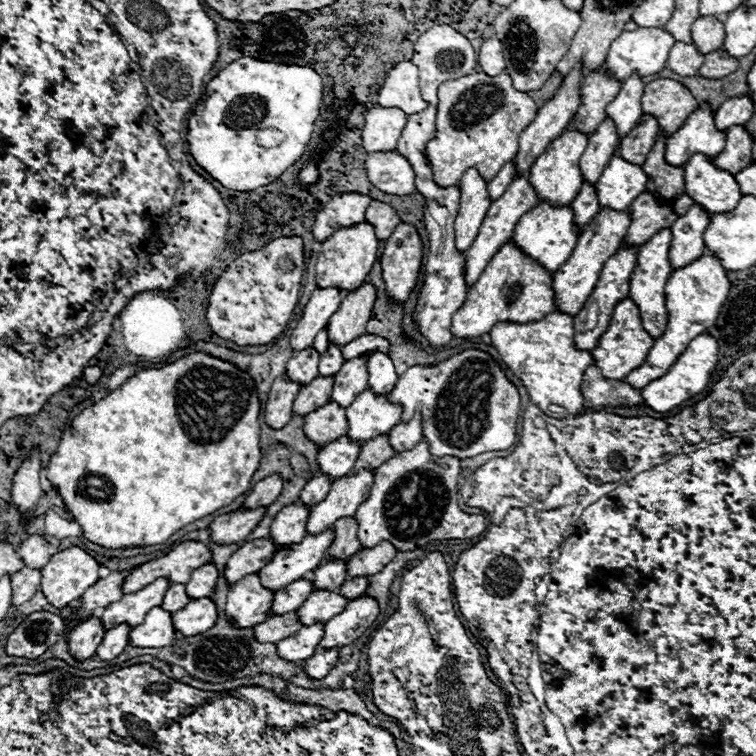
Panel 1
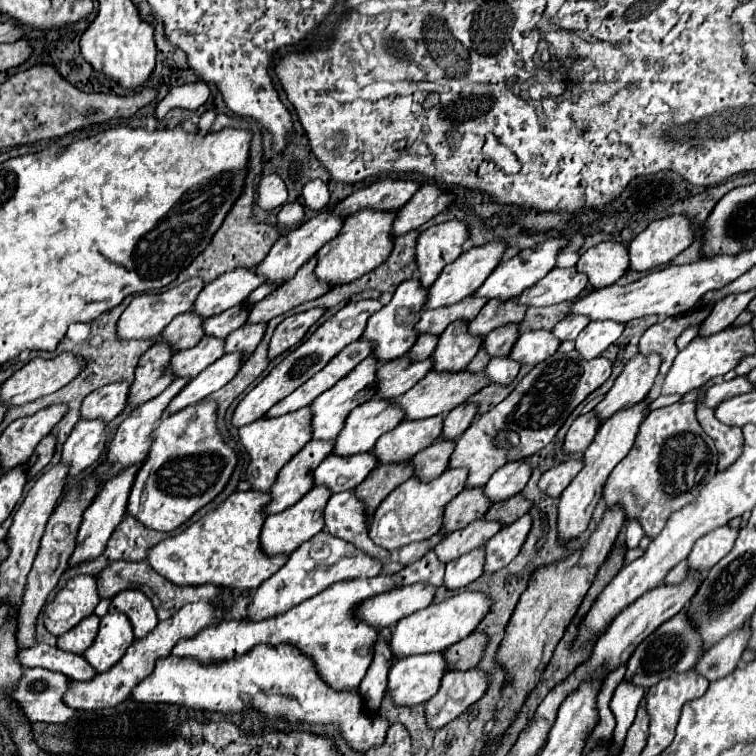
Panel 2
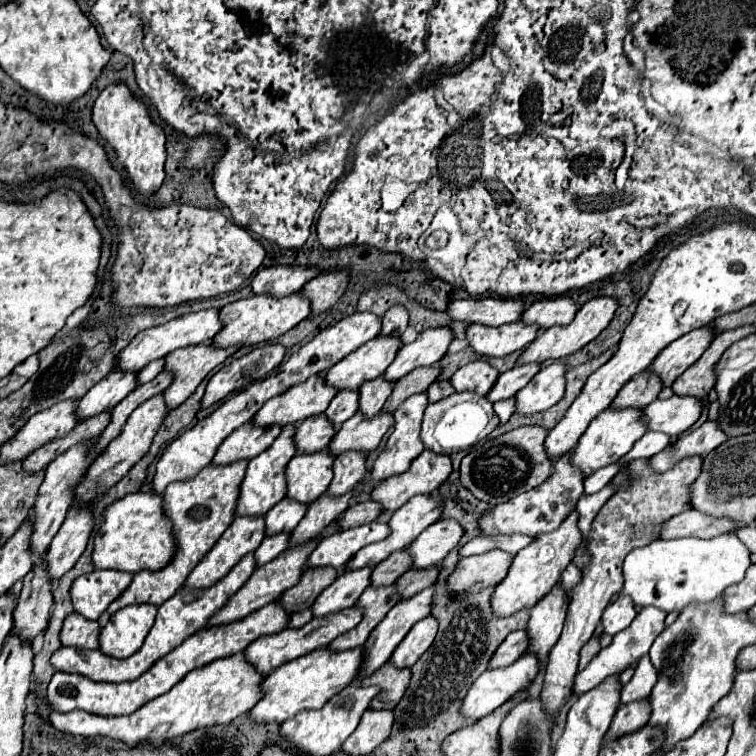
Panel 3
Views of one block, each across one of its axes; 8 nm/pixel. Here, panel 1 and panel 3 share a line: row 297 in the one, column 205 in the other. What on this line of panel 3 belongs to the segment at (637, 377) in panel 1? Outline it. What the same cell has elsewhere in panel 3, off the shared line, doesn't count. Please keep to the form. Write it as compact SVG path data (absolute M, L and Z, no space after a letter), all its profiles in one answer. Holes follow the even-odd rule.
M238 652L228 658L214 660L202 668L196 668L188 672L170 692L154 698L152 702L140 706L136 712L128 716L96 716L90 712L74 710L68 714L62 712L50 712L48 722L66 734L80 734L80 736L108 736L114 740L122 740L128 746L136 746L140 742L148 742L154 736L154 730L162 726L170 728L162 738L158 738L158 746L164 744L168 738L184 736L192 730L206 728L206 726L216 726L216 724L226 724L232 722L236 716L246 714L260 698L260 682L262 674L258 674L246 660L244 654Z

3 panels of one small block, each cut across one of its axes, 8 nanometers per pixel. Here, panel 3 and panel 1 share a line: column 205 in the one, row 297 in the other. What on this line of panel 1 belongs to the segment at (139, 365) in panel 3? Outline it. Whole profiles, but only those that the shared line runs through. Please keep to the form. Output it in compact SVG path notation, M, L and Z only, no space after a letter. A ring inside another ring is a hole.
M316 288L310 296L310 302L306 304L300 322L292 330L290 344L296 352L302 348L312 346L316 334L328 324L330 316L338 310L342 302L342 290L340 288Z

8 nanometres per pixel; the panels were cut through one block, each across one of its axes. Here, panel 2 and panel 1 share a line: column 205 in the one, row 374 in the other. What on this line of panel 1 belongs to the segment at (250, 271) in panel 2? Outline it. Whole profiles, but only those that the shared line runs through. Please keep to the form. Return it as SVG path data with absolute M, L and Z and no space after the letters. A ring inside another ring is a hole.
M310 346L292 356L286 368L286 376L294 382L308 384L318 376L318 364L320 364L320 354L314 350L314 346Z

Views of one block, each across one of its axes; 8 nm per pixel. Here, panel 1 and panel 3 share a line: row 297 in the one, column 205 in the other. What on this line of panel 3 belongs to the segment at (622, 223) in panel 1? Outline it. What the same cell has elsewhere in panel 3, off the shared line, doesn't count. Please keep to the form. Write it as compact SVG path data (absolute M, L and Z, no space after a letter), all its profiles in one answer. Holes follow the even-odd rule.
M234 518L234 522L228 526L228 530L220 536L220 540L214 544L214 548L198 562L198 566L188 574L184 586L188 588L210 588L218 580L222 580L246 554L254 552L264 538L264 518Z

